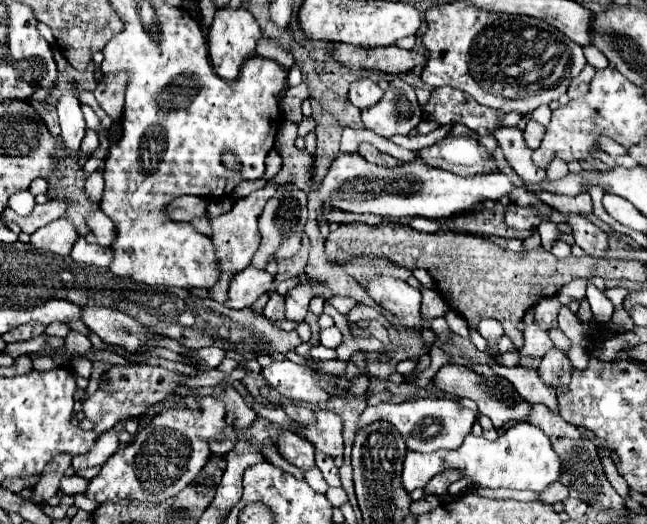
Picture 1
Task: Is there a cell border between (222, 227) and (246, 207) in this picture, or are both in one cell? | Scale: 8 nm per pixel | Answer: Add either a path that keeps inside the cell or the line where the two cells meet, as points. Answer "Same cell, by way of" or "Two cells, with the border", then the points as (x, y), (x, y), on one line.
Same cell, by way of (235, 216)

